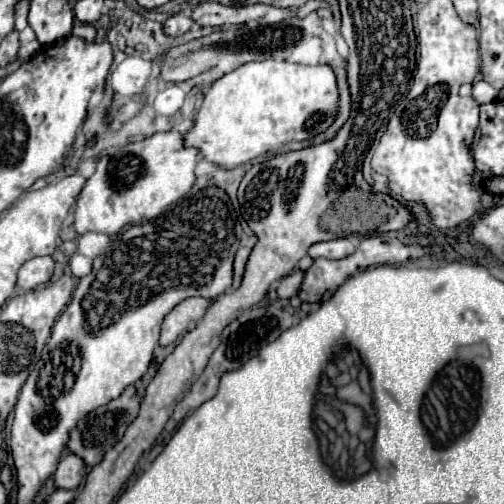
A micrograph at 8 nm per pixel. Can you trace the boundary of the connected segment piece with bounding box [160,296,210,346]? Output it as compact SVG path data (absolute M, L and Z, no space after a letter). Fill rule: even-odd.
M192 296L192 298L186 298L182 300L166 318L164 318L164 324L162 324L162 336L160 336L160 344L162 346L168 346L172 344L180 334L184 334L194 322L198 322L206 308L210 306L210 300L206 298L200 298L200 296Z

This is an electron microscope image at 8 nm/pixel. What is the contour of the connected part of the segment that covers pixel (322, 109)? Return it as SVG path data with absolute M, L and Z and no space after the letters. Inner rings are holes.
M284 60L248 62L224 74L208 88L202 106L196 110L194 126L184 134L184 146L200 150L200 154L208 162L224 170L232 170L270 150L276 150L284 142L308 140L324 132L334 120L336 100L338 100L336 76L328 66L300 66Z

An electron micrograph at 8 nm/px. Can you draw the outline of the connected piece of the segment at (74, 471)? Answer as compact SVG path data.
M66 454L54 472L54 488L76 490L82 482L84 474L86 474L84 462L76 454Z

